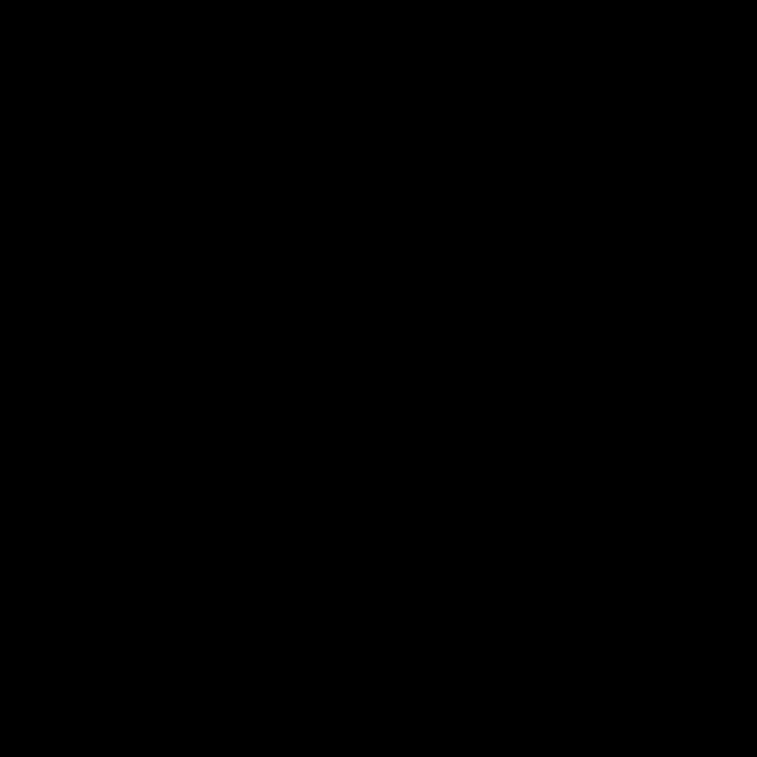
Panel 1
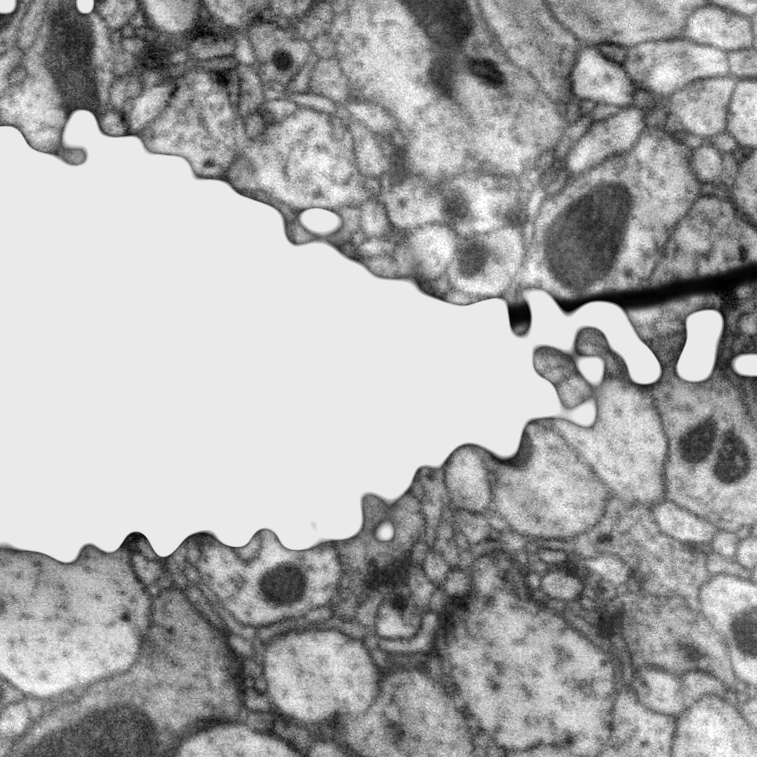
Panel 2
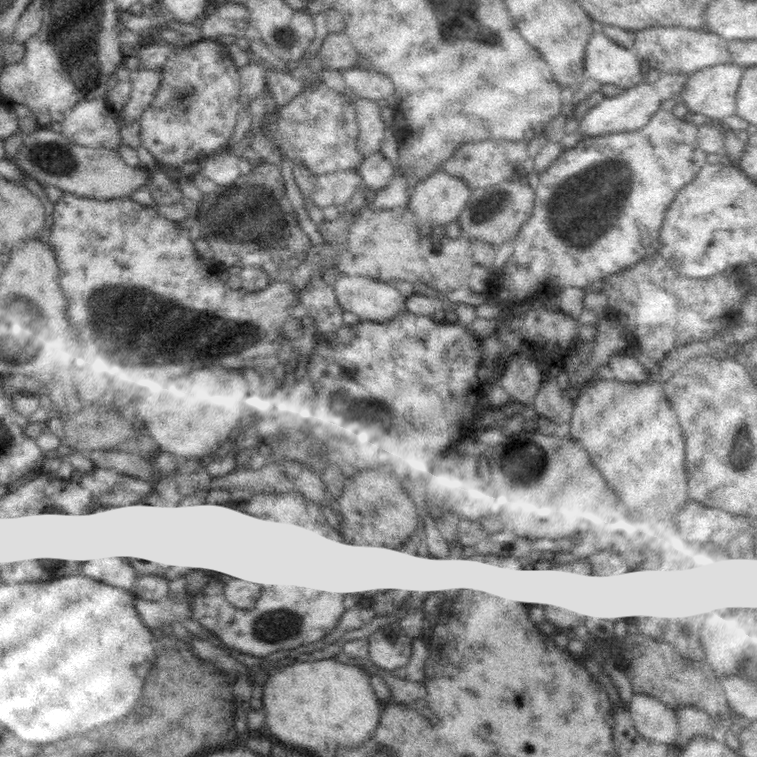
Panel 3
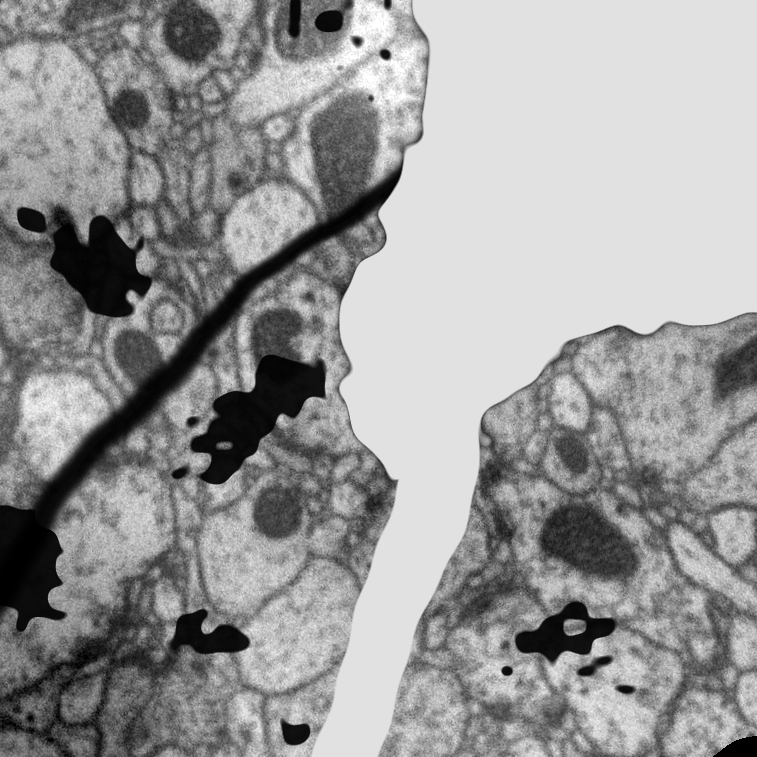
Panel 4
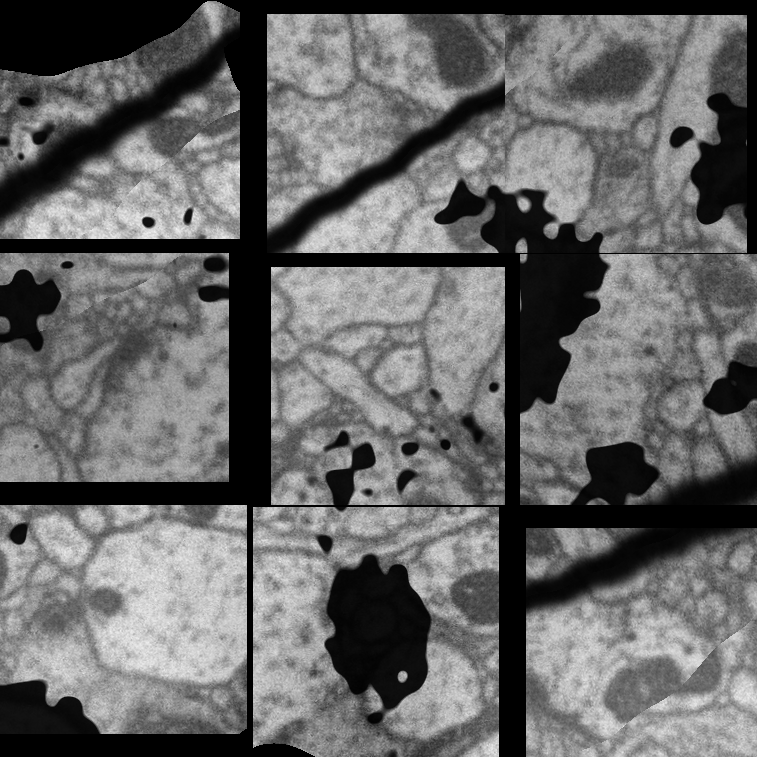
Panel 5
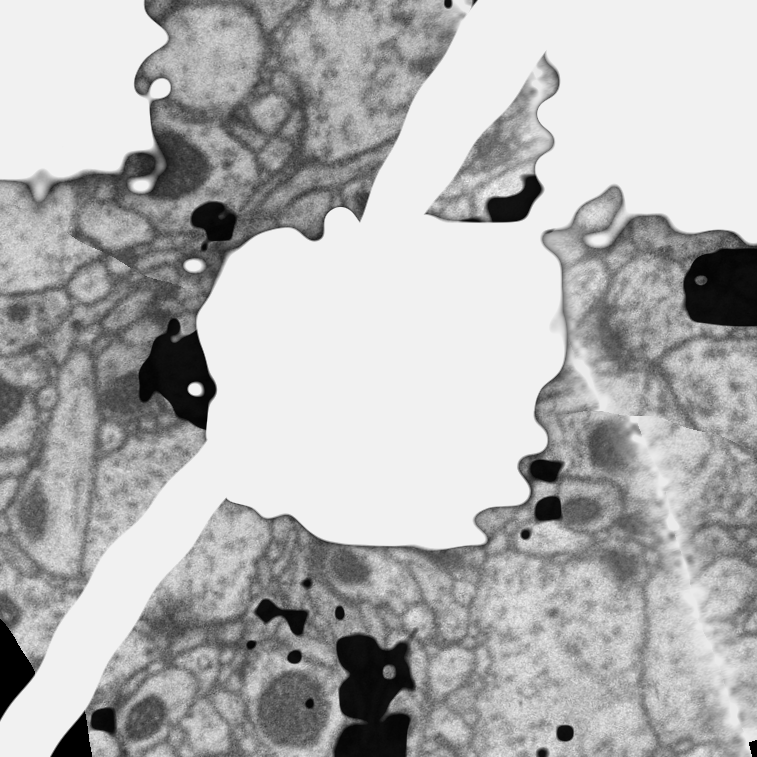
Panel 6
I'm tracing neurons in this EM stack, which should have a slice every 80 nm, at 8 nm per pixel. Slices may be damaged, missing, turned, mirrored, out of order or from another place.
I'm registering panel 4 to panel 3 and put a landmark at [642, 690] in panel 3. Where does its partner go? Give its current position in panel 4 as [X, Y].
[104, 683]

